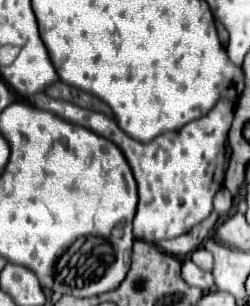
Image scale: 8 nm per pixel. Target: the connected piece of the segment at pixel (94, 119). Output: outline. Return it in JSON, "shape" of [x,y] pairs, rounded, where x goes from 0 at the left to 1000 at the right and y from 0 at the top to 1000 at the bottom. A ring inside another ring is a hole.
{"shape":[[[180,304],[124,310],[116,337],[220,369],[292,408],[324,408],[380,428],[388,441],[452,461],[492,493],[556,611],[556,670],[532,716],[532,768],[548,781],[628,794],[644,781],[708,775],[804,729],[852,690],[852,644],[892,611],[900,585],[900,467],[908,428],[932,395],[924,337],[876,330],[836,363],[836,376],[748,402],[716,428],[644,435],[596,467],[556,467],[524,454],[476,422],[476,408],[460,408],[460,389],[412,369],[356,363],[268,330],[204,324]]]}

